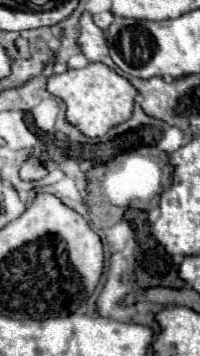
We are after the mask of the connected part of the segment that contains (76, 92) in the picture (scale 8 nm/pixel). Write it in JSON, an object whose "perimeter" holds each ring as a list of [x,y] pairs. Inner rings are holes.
{"perimeter":[[[91,63],[83,69],[51,75],[47,79],[47,91],[65,103],[67,123],[77,127],[85,137],[103,137],[111,127],[127,121],[137,99],[135,87],[103,63]]]}

